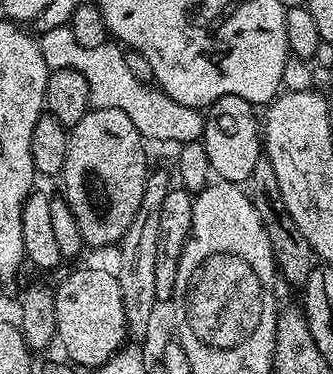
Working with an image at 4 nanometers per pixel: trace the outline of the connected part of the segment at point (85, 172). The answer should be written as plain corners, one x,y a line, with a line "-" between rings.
93,108
76,125
71,126
68,134
68,150
62,174
64,190
62,196
68,202
74,219
82,231
85,246
100,249
103,245
115,246
126,235
128,225
138,215
142,195
148,187
150,168
148,157
144,154
145,138
141,137
138,127
130,123
127,115
117,109

